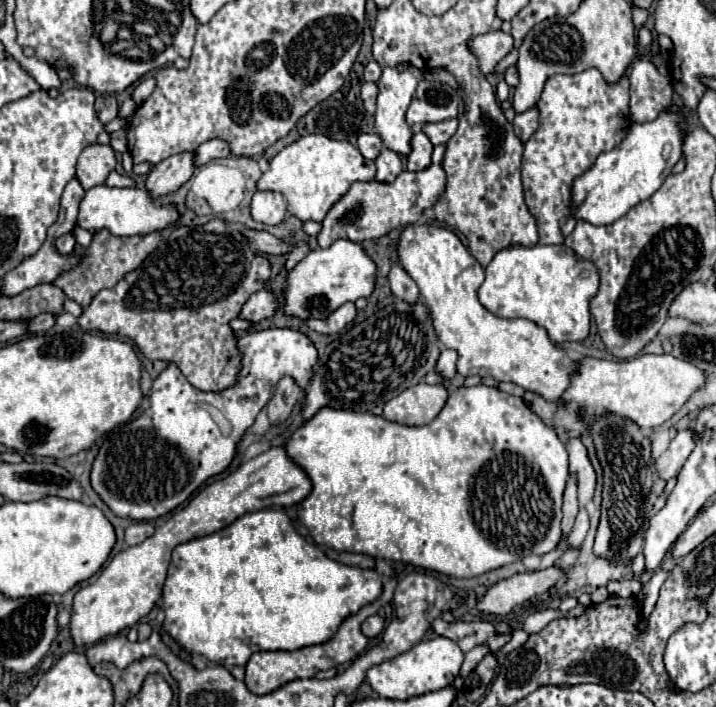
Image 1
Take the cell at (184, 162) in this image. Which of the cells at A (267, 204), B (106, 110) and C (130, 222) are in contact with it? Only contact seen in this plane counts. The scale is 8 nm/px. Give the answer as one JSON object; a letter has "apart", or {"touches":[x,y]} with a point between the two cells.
{"A":"apart","B":"apart","C":{"touches":[149,195]}}

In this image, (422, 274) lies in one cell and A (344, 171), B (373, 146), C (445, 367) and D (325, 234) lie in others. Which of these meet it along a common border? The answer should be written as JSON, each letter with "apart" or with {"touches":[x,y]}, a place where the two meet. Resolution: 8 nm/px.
{"A":"apart","B":"apart","C":{"touches":[457,357]},"D":{"touches":[412,224]}}

